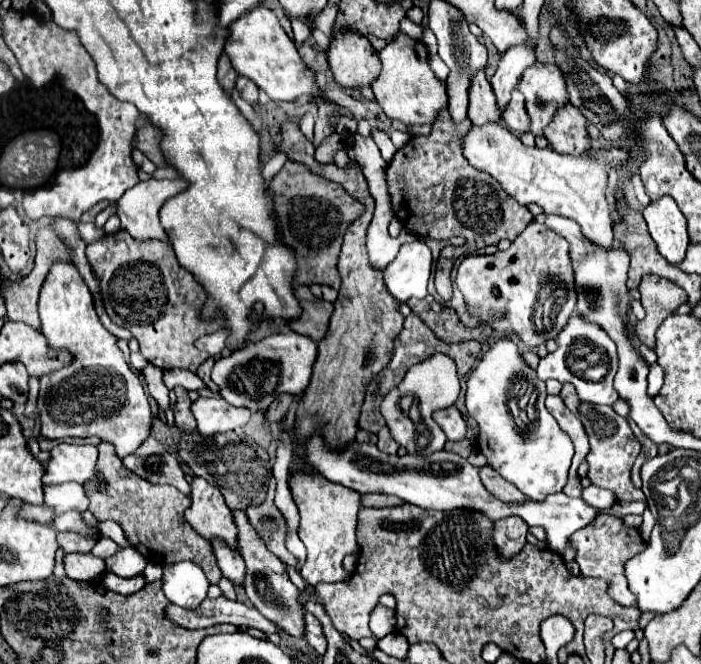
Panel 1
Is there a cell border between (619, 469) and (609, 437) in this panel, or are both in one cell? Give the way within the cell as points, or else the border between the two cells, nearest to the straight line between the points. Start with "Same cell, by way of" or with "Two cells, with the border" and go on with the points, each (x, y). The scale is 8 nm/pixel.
Same cell, by way of (612, 452)

